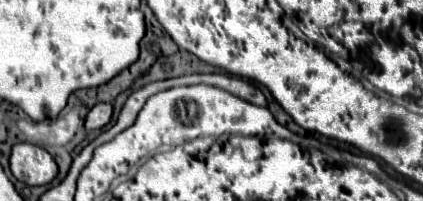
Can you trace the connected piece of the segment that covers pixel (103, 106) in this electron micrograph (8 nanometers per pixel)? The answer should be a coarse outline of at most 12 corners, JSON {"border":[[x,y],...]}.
{"border":[[98,103],[86,115],[86,129],[102,129],[112,119],[112,105]]}

